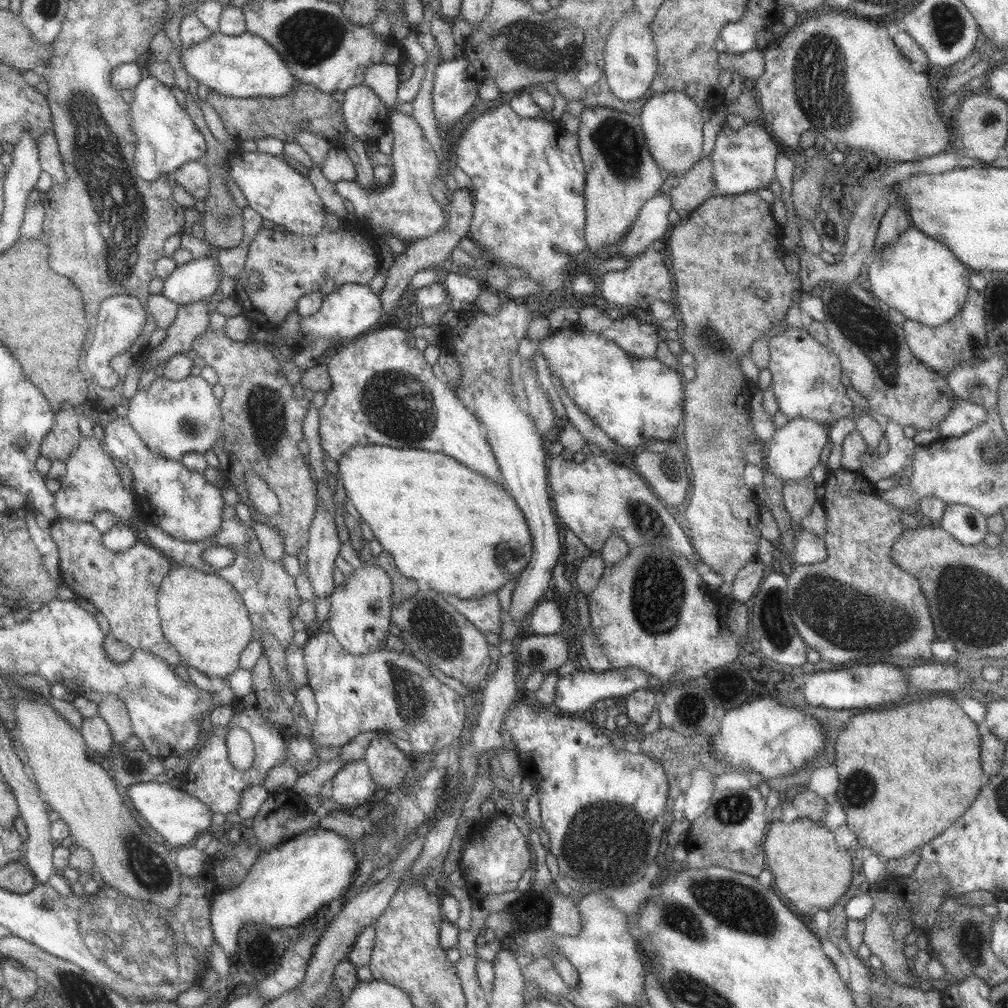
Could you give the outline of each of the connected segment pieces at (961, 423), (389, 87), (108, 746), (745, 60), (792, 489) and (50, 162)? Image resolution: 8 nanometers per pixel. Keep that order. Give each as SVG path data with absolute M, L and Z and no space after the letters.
M954 397L951 410L943 416L937 429L941 438L961 437L983 424L986 414L987 411L980 404Z
M372 64L364 74L364 85L368 86L387 108L395 105L397 83L396 65Z
M100 715L83 720L82 734L93 757L98 760L107 758L107 754L114 746L114 734L109 724Z
M759 48L735 54L727 51L721 52L717 57L718 65L723 70L736 70L738 74L749 82L761 76L764 69L763 50Z
M810 476L795 483L785 483L782 488L783 507L797 525L809 514L811 507L815 505L816 483Z
M48 130L48 133L40 140L38 148L40 149L42 169L51 175L56 184L66 184L69 177L60 153L56 131Z

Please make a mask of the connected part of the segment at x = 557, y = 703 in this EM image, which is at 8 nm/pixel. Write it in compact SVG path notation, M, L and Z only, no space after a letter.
M577 667L574 673L563 677L559 676L555 685L555 698L552 708L563 714L578 716L583 710L587 710L594 702L597 702L597 700L615 698L620 701L636 690L647 688L649 676L650 674L647 671L635 667L609 668L603 672L595 672L590 669L586 672L581 671Z

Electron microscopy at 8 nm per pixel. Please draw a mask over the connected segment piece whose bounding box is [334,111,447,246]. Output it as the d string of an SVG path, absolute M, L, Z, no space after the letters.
M389 111L387 119L393 137L390 154L392 179L386 185L374 187L372 191L360 187L354 180L339 181L334 185L339 196L354 206L354 220L363 221L374 236L386 232L407 242L409 246L411 242L431 236L446 227L447 216L429 189L430 182L440 185L439 163L421 127L411 115Z

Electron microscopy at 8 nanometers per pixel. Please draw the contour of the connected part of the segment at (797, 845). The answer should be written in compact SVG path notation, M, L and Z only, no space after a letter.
M797 817L792 823L773 821L764 838L763 848L767 868L772 872L774 886L783 894L785 903L798 916L811 917L819 910L828 911L845 894L851 881L851 857L848 849L839 846L833 833L825 829L821 822Z

